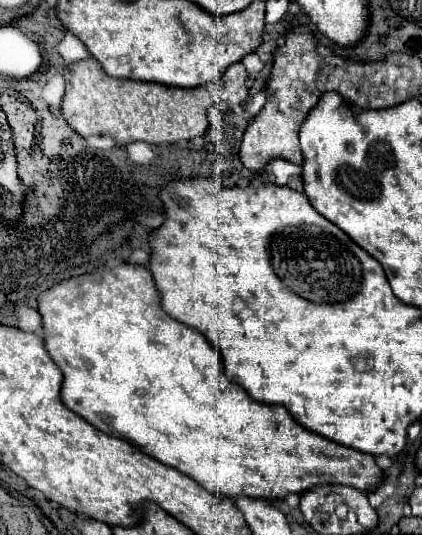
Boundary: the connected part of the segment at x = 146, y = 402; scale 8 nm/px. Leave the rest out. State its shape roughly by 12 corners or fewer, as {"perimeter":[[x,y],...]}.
{"perimeter":[[144,265],[38,295],[62,403],[210,493],[372,491]]}

